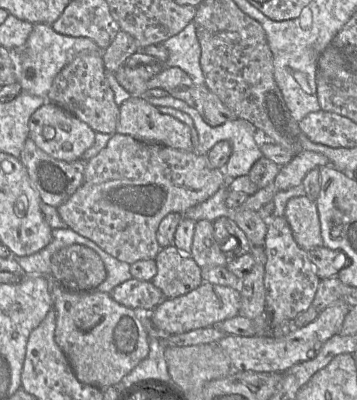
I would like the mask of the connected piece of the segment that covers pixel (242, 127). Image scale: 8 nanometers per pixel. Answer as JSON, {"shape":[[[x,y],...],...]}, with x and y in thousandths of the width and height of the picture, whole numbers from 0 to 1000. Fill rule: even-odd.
{"shape":[[[406,238],[406,245],[420,260],[431,263],[434,268],[482,268],[524,283],[543,305],[543,315],[555,333],[557,360],[571,375],[580,378],[580,383],[594,373],[594,368],[605,358],[625,350],[641,353],[650,365],[650,383],[627,420],[627,433],[655,448],[669,440],[697,438],[700,423],[709,415],[709,410],[737,390],[734,378],[728,373],[728,360],[734,353],[739,353],[739,345],[728,340],[709,310],[683,298],[664,295],[655,300],[636,303],[613,315],[597,318],[569,300],[560,283],[546,270],[529,265],[513,250],[496,248],[479,238],[468,238],[465,243],[454,245]]]}

